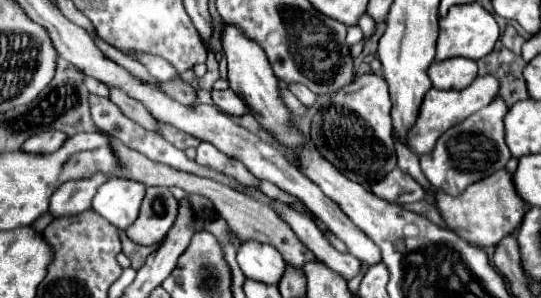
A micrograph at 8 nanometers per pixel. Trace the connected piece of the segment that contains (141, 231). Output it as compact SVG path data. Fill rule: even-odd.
M146 187L138 219L126 229L128 239L138 245L160 243L178 215L178 201L168 187Z

